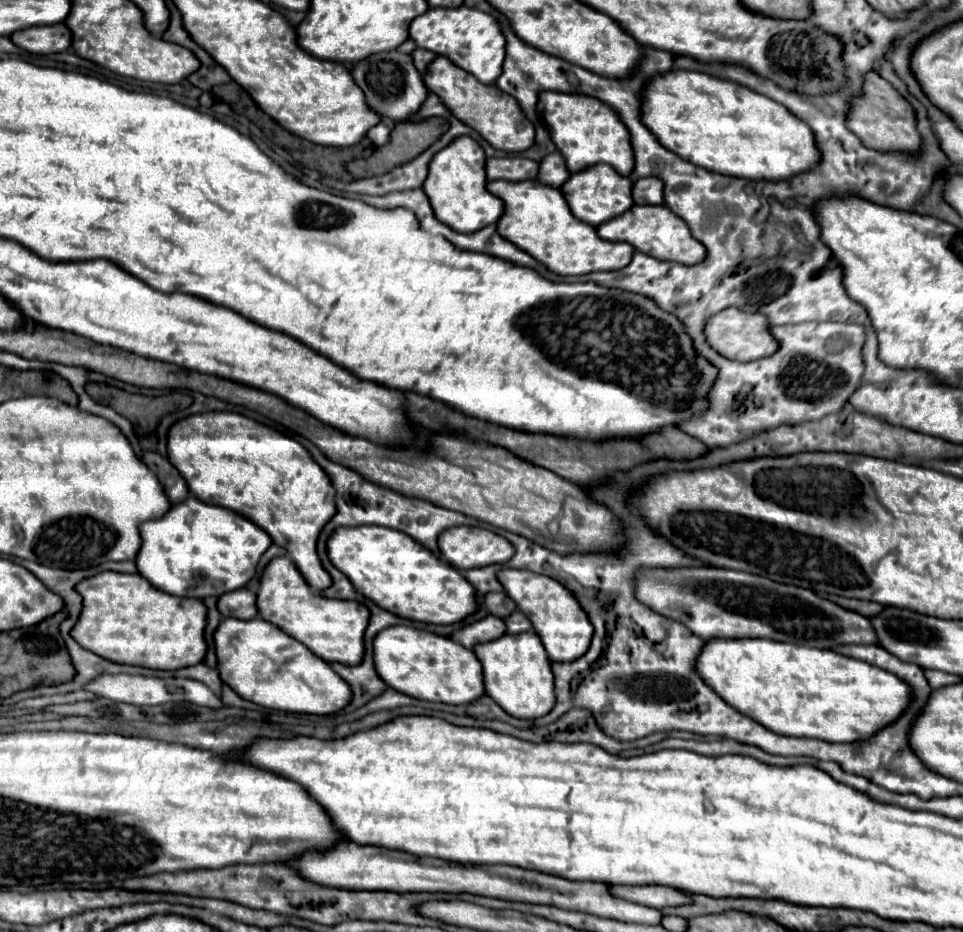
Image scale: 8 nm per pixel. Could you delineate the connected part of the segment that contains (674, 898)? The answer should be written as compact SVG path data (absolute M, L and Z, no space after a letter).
M612 886L620 898L628 898L630 902L640 902L652 908L670 908L670 906L686 906L692 900L674 888L668 886Z

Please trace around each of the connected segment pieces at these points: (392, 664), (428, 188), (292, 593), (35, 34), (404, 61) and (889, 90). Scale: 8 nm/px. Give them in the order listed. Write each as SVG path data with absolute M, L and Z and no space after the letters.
M392 626L382 630L374 642L374 662L376 672L390 688L418 700L470 704L486 694L482 664L476 654L452 638L426 630L412 626Z
M460 136L440 150L432 160L424 192L432 198L436 218L440 218L446 226L456 232L476 232L488 224L498 222L504 214L504 202L490 194L486 184L486 156L482 146L470 136Z
M274 558L260 580L258 610L264 620L282 628L286 634L306 644L316 656L326 662L358 666L364 656L364 630L370 620L370 610L354 600L324 598L314 592L292 558Z
M66 24L32 26L12 34L12 42L32 54L56 54L64 52L72 44L72 32Z
M398 50L380 52L380 54L374 54L374 56L368 56L360 62L356 62L352 68L352 76L354 76L356 84L362 88L362 92L366 94L368 106L372 110L376 110L380 116L390 116L398 122L402 122L410 114L414 114L420 108L420 104L424 102L424 98L428 96L428 88L424 86L422 76L414 68L412 58Z
M876 72L866 76L864 94L852 102L852 110L848 114L846 126L862 140L866 148L880 152L902 152L902 154L918 154L922 148L922 136L916 128L916 112L912 104L902 98L890 82L880 78Z

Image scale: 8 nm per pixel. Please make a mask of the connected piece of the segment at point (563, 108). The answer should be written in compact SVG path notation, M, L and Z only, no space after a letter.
M544 92L540 94L538 112L548 124L550 138L566 158L568 170L580 172L594 164L610 164L618 174L630 176L634 170L634 152L630 146L630 132L622 124L616 110L600 102L598 98L586 94L564 94L564 92Z

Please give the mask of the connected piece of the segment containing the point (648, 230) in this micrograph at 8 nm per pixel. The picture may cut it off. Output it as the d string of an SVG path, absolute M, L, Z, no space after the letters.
M632 206L628 212L620 214L616 220L608 220L598 226L598 236L604 240L624 240L630 242L636 250L654 256L658 260L670 260L678 264L698 264L706 258L706 246L698 242L686 222L676 216L668 206Z

